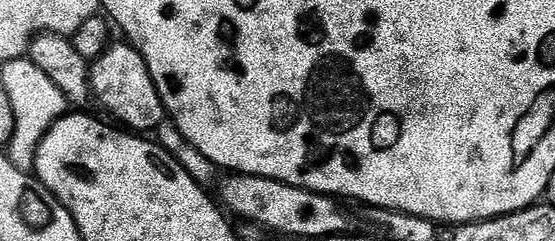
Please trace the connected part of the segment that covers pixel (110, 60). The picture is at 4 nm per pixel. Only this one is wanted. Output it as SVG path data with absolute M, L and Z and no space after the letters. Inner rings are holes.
M128 42L123 43L109 43L105 51L91 61L90 92L94 100L113 116L113 121L121 120L116 122L133 133L148 134L151 128L152 131L159 129L165 123L164 103L139 48Z

